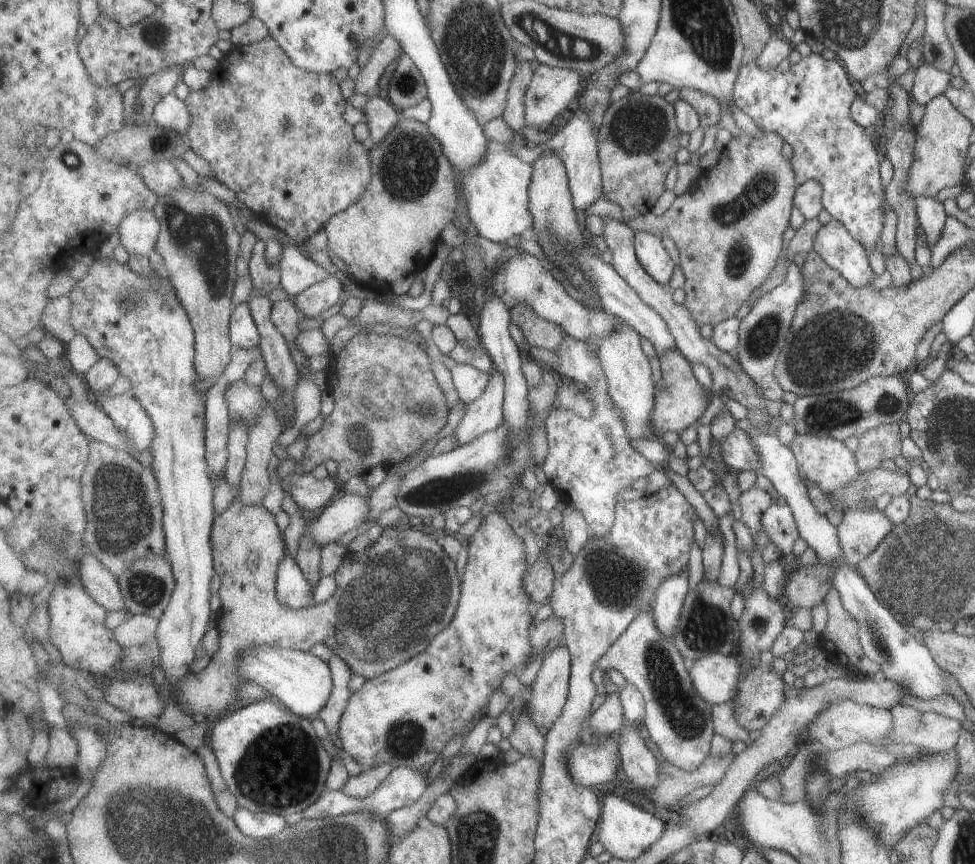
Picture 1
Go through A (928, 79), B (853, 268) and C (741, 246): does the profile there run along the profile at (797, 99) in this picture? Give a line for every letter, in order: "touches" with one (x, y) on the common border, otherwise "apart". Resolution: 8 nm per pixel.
A: apart
B: touches (850, 233)
C: touches (775, 133)

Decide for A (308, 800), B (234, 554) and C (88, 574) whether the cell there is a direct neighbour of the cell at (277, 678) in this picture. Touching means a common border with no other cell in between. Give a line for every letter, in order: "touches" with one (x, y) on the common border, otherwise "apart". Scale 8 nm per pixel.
A: touches (290, 709)
B: touches (260, 647)
C: apart

